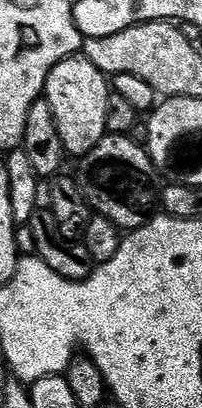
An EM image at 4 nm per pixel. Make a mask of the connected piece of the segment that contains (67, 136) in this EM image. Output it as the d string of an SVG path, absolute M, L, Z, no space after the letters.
M81 53L60 61L50 70L44 98L48 105L52 105L52 117L56 117L56 129L60 129L60 141L64 141L67 156L81 157L100 145L108 133L106 122L111 94L108 76L96 69L96 65L92 65L92 61L88 61Z

